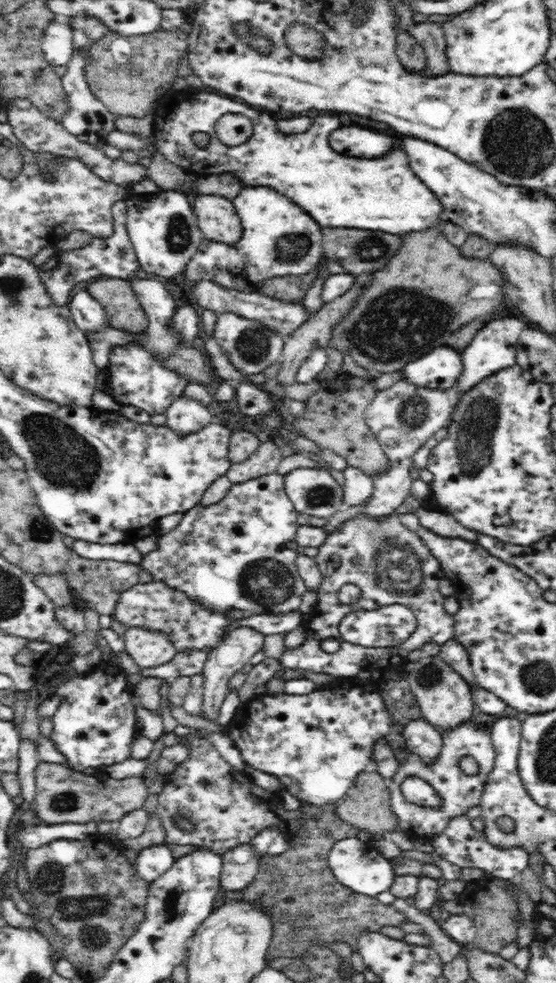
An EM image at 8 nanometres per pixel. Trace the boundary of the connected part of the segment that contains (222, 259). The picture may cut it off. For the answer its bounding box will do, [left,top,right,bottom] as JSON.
[184,186,324,294]

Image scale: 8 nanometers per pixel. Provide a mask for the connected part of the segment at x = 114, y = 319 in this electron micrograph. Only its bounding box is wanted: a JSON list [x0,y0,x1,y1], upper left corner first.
[86,279,148,334]

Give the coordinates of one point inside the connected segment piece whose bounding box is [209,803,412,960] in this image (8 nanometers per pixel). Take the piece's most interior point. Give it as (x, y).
(309, 906)

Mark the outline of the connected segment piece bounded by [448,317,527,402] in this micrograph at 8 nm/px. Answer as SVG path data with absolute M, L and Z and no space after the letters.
M502 317L488 321L471 340L470 344L461 351L462 374L456 380L456 384L450 387L451 400L456 402L463 394L474 388L481 380L494 374L497 370L508 368L515 364L516 343L519 341L520 333L526 329L524 322L515 317Z

